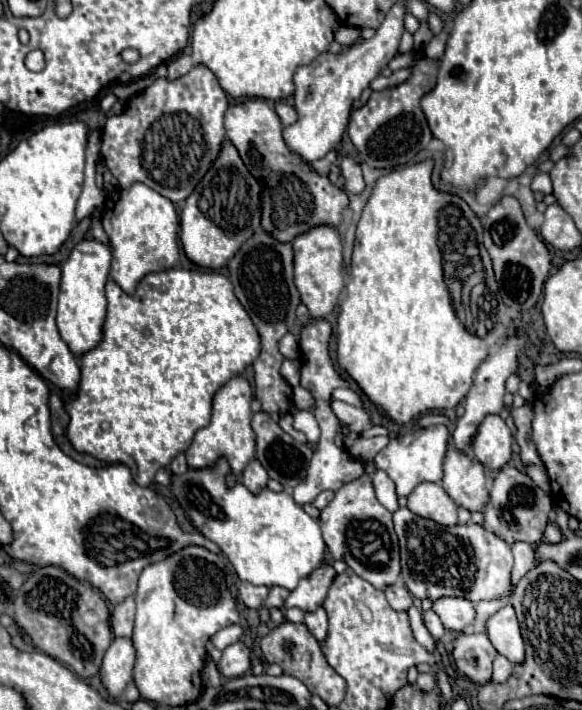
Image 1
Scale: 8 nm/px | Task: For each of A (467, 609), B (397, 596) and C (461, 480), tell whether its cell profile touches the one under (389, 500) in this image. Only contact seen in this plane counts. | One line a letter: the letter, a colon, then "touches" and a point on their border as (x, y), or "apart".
A: apart
B: apart
C: apart

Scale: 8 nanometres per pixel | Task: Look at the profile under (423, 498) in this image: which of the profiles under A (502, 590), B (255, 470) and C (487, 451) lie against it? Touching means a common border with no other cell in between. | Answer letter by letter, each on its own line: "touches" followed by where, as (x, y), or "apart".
A: touches (428, 518)
B: apart
C: apart

